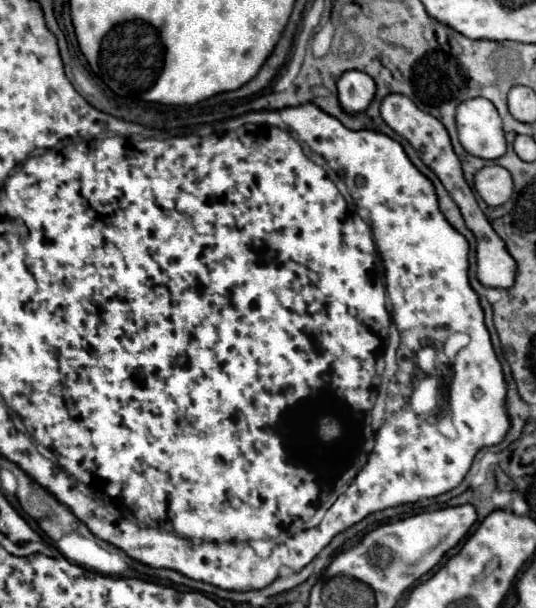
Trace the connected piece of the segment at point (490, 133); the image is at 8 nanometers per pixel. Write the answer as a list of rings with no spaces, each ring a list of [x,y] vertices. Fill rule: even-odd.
[[[474,97],[462,101],[456,109],[456,127],[460,143],[470,155],[498,159],[506,153],[502,119],[488,99]]]

